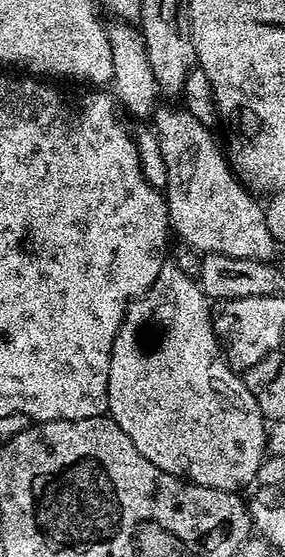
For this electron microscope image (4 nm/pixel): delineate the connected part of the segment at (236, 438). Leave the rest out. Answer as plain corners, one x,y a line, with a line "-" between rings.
197,283
194,292
153,292
151,288
146,295
133,301
126,309
120,330
116,334
116,342
112,346
112,358
108,370
108,415
115,420
132,438
132,446
152,462
152,466
160,466
168,474
199,484
205,488
219,488
225,492
238,492
242,487
253,485
258,479
258,471
263,460
268,456
268,421
262,415
260,406
256,406
256,398
252,398
252,390
248,390
245,379
226,360
224,349
214,333
214,317
211,301
202,293
202,285

